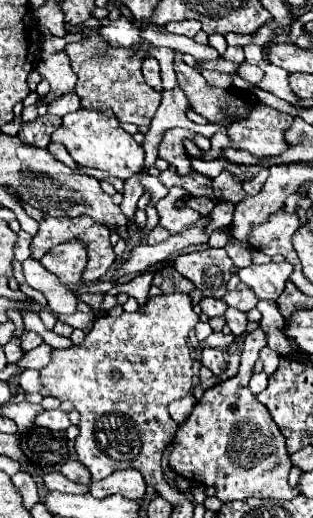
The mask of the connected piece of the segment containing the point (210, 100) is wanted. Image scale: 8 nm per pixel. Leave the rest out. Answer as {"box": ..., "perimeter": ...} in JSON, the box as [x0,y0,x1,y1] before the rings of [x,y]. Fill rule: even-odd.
{"box":[174,51,250,123],"perimeter":[[[178,51],[174,57],[174,63],[176,63],[178,83],[184,89],[190,101],[190,107],[202,117],[206,117],[210,123],[220,123],[226,119],[236,121],[238,115],[248,115],[250,111],[248,101],[238,97],[232,89],[220,89],[220,87],[208,85],[206,79],[194,67],[182,61]]]}

